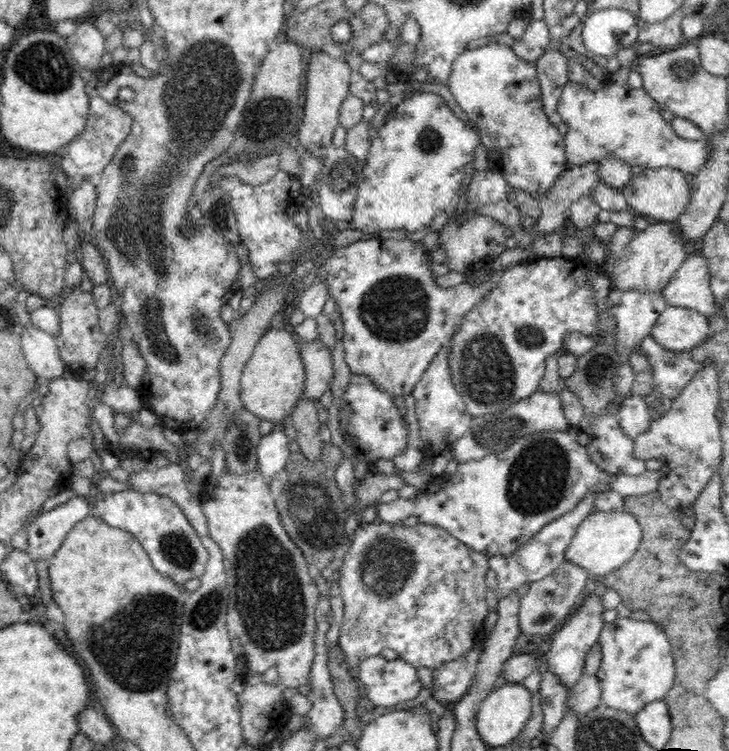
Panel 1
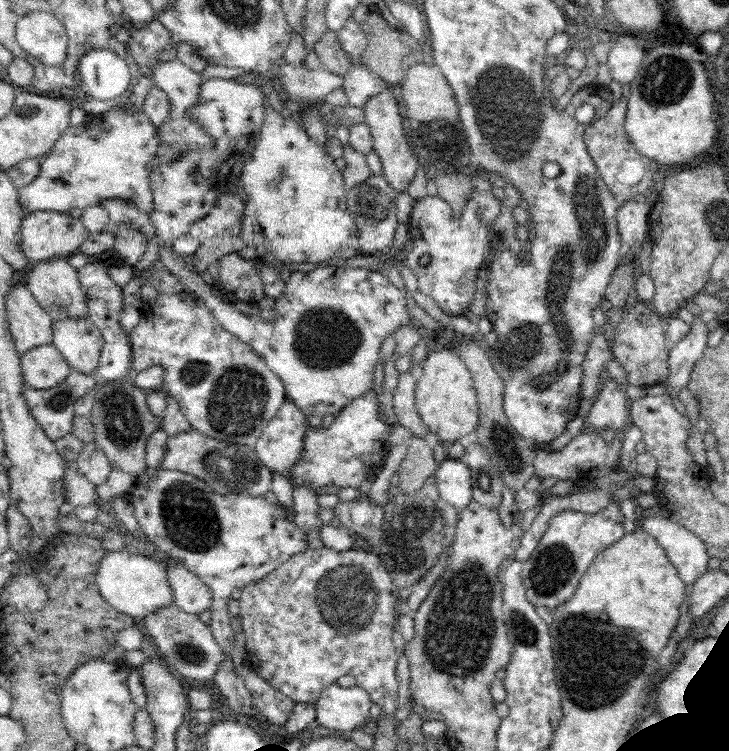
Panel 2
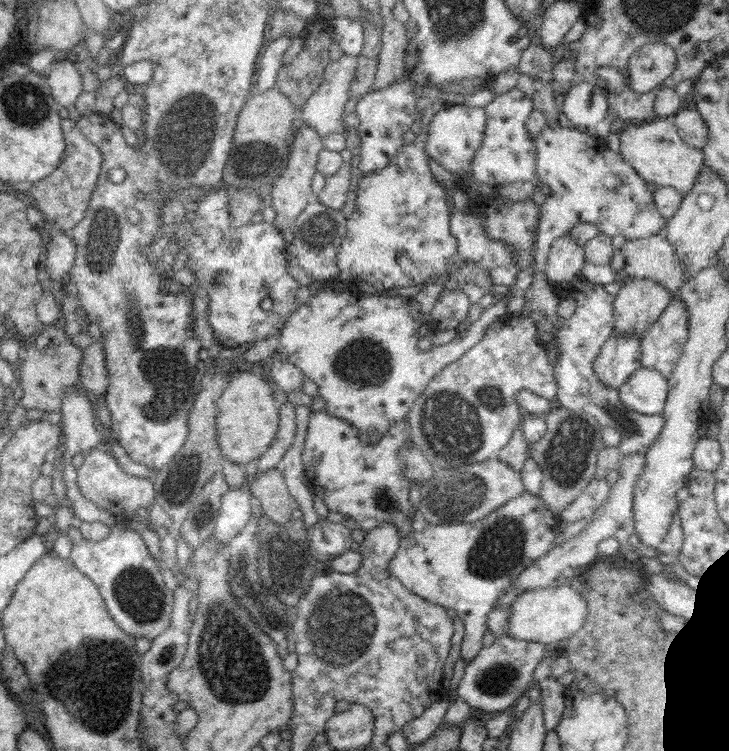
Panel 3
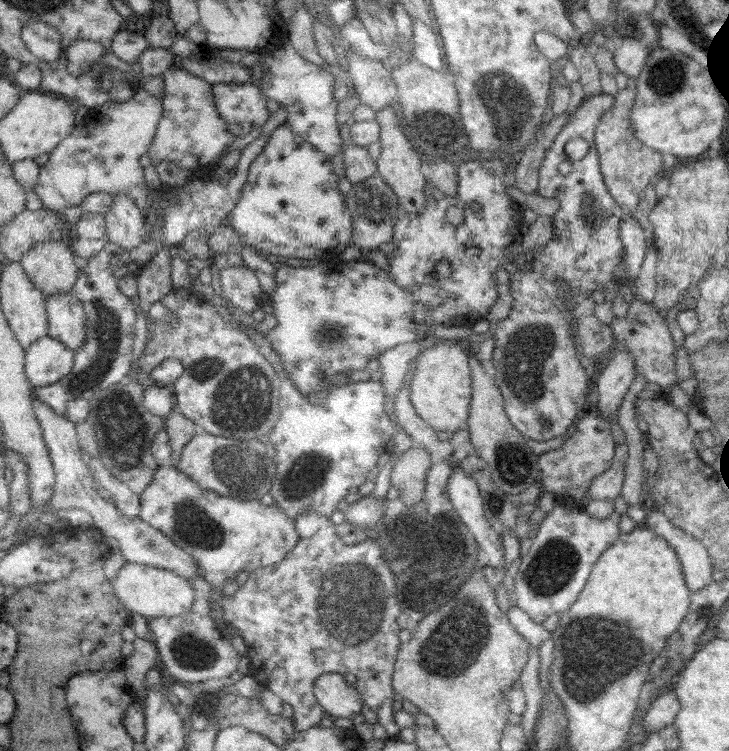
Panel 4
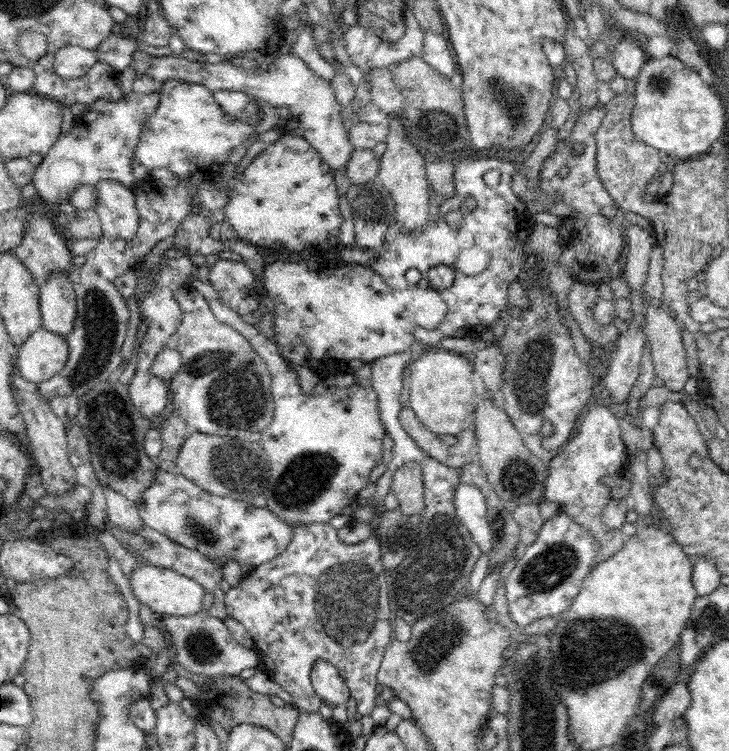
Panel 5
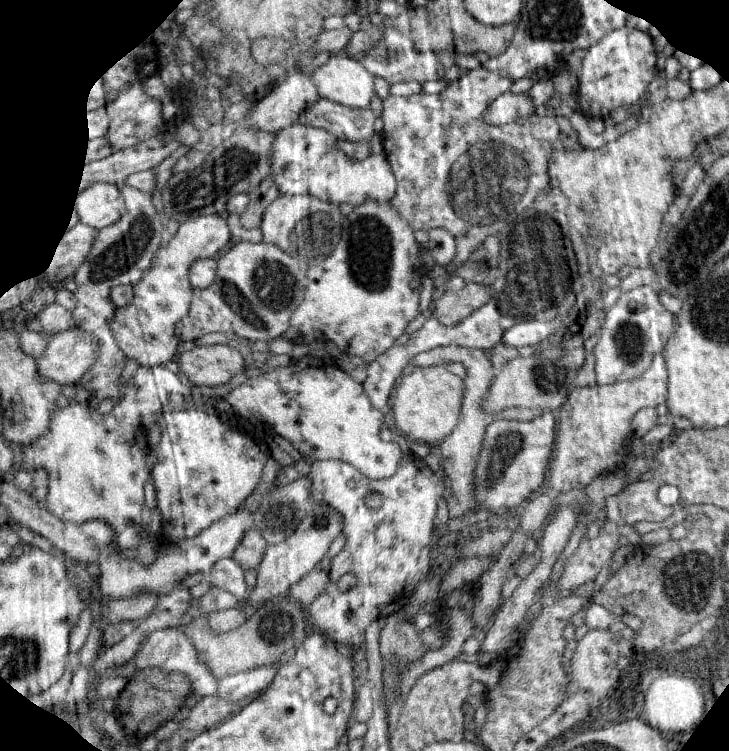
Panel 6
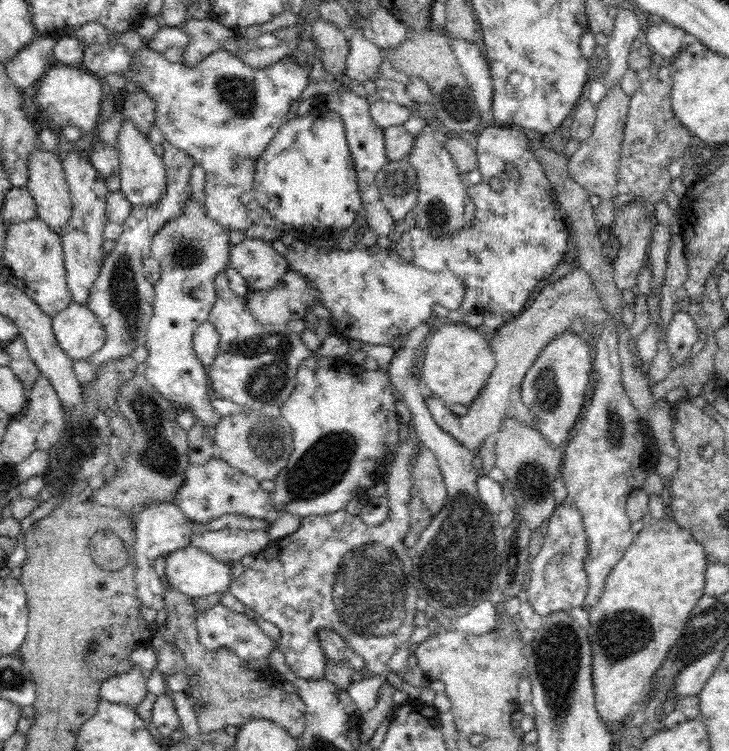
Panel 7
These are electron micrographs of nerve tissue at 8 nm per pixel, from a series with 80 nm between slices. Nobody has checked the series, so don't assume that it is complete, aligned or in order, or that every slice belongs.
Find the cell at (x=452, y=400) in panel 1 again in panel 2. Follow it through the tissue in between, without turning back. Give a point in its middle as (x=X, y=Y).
(x=280, y=446)

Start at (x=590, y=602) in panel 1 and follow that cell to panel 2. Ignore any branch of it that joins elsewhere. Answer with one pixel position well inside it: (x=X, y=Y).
(x=167, y=701)

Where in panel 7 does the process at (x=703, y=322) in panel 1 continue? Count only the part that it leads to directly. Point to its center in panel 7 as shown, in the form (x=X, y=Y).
(x=79, y=333)

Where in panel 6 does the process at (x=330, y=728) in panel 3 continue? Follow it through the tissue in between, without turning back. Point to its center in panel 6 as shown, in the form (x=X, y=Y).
(x=507, y=109)

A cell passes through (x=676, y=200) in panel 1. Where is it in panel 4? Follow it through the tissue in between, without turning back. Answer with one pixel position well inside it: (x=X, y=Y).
(x=27, y=229)

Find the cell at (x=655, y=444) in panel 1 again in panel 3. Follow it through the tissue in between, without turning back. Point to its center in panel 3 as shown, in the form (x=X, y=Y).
(x=707, y=297)

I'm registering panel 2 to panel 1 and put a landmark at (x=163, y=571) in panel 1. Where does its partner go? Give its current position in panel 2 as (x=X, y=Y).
(x=567, y=591)

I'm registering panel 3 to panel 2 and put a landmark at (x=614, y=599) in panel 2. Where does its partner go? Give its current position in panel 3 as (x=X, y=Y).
(x=76, y=625)

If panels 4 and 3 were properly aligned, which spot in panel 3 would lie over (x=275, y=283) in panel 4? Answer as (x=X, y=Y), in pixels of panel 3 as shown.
(x=416, y=310)

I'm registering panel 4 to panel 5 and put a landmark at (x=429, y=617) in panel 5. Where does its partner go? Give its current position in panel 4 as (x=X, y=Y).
(x=443, y=618)

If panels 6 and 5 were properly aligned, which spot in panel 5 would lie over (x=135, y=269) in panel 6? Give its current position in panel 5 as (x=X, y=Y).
(x=120, y=319)

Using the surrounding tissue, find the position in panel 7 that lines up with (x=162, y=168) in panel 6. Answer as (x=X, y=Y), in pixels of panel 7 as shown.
(x=97, y=401)

